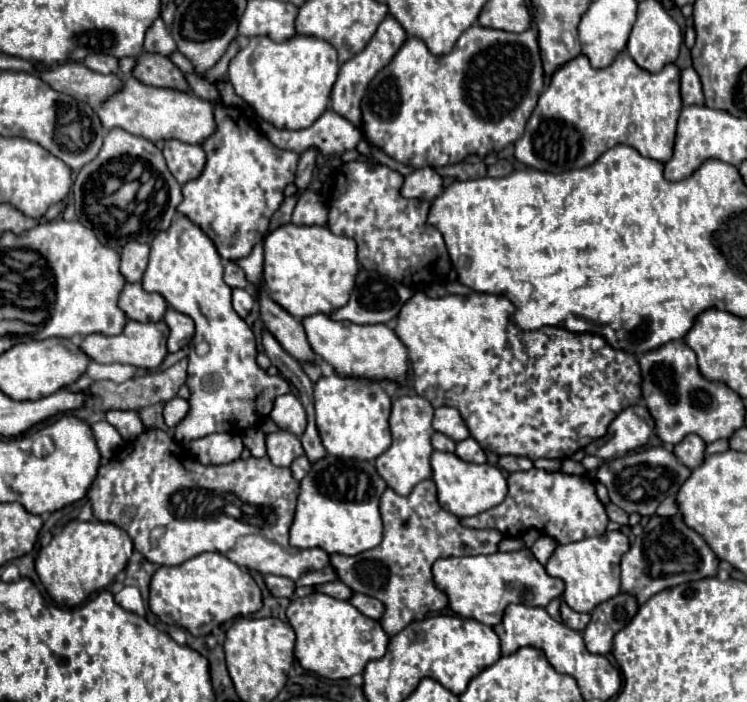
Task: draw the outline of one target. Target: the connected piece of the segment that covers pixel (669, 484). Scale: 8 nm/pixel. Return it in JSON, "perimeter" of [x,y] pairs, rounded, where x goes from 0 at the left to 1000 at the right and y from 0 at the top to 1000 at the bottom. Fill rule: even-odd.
{"perimeter":[[[881,635],[881,638],[846,644],[835,652],[806,658],[798,681],[811,692],[819,718],[838,726],[841,732],[854,729],[857,735],[873,735],[886,712],[908,704],[908,695],[921,684],[924,672],[926,670],[918,667],[902,650],[902,644],[892,641],[889,635]]]}

